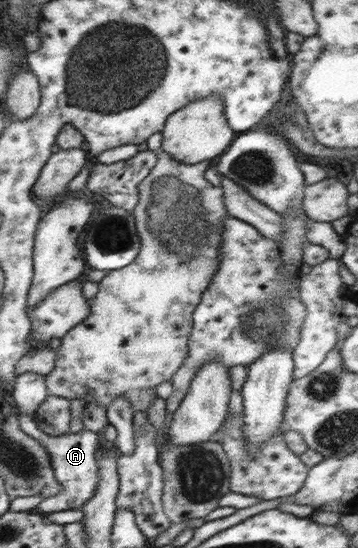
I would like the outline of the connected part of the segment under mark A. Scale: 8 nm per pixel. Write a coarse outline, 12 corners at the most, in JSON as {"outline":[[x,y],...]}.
{"outline":[[32,415],[19,428],[45,445],[63,490],[35,512],[81,509],[99,483],[99,434],[53,436]]}

